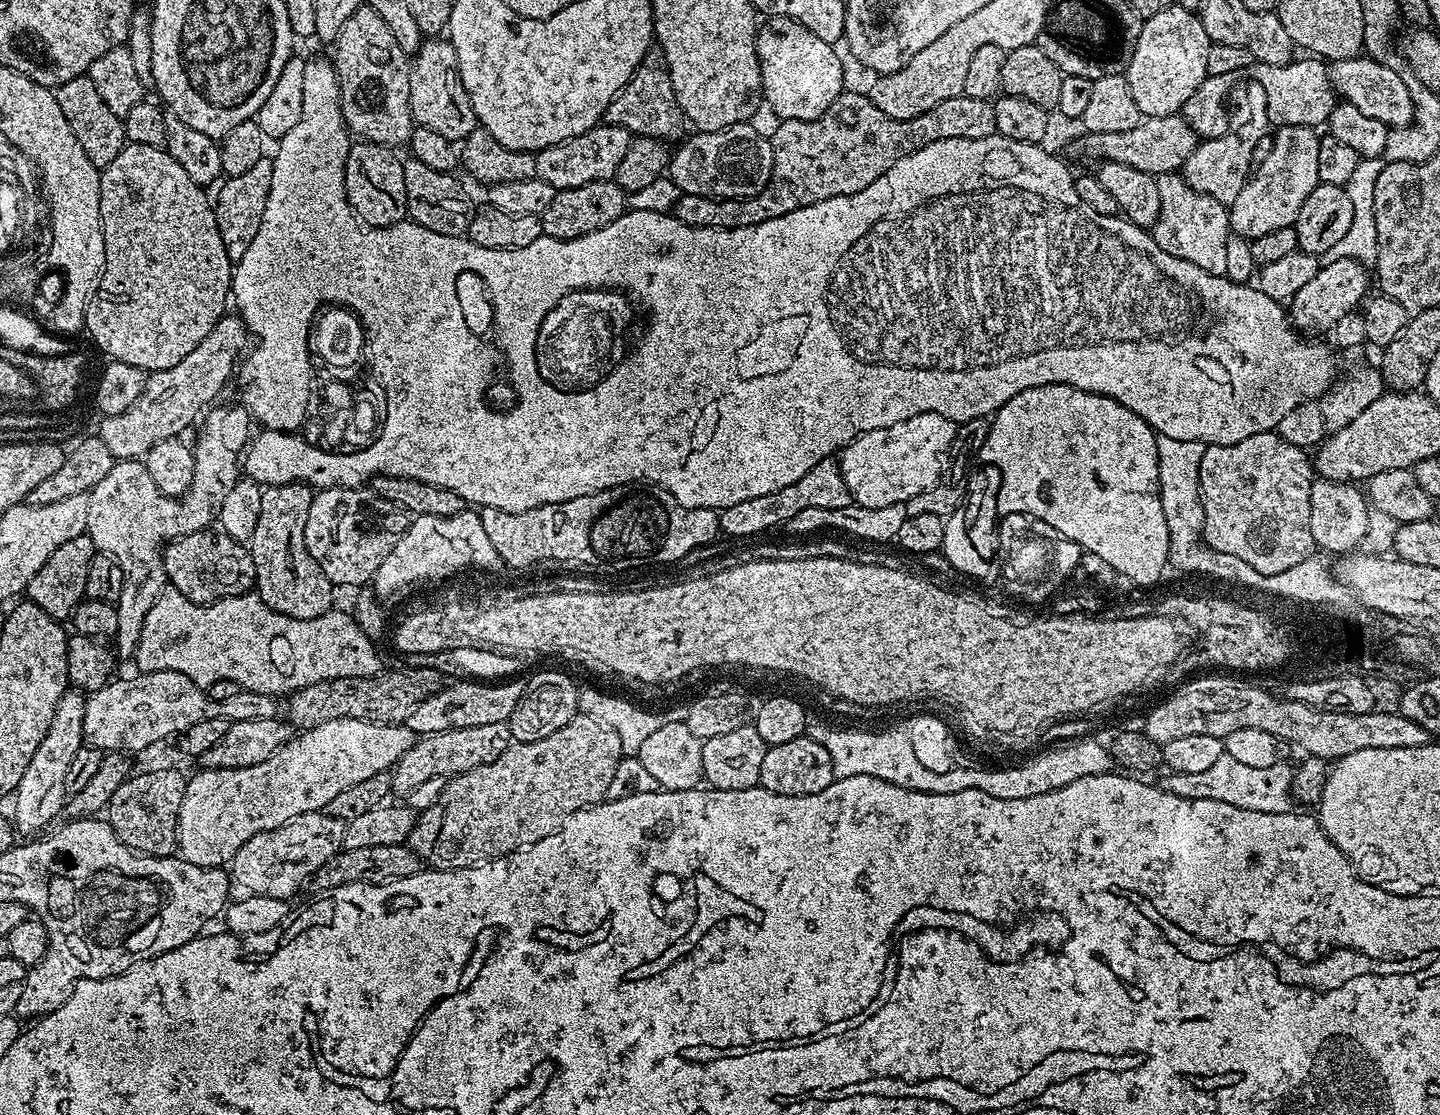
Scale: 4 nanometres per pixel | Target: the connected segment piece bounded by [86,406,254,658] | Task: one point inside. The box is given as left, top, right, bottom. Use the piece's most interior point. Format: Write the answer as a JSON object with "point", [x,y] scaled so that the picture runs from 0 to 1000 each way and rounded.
{"point":[90,464]}

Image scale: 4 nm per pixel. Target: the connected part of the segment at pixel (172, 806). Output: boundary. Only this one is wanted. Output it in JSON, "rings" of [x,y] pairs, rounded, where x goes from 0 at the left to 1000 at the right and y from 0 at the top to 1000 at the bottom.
{"rings":[[[126,691],[105,691],[103,693],[94,692],[90,695],[88,700],[79,709],[76,719],[74,724],[74,735],[76,741],[82,748],[82,752],[94,764],[99,764],[101,768],[118,768],[123,763],[122,745],[124,744],[124,734],[126,723],[126,712],[129,709],[131,700]]]}

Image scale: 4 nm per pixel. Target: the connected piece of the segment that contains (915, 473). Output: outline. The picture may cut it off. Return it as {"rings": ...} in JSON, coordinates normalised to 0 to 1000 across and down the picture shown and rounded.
{"rings":[[[644,370],[635,371],[635,375],[629,375],[629,378],[621,378],[621,382],[604,386],[599,387],[598,391],[594,391],[590,397],[586,399],[582,409],[585,429],[588,429],[592,449],[598,456],[621,454],[628,452],[632,447],[650,437],[656,430],[656,419],[658,416],[658,408],[662,408],[663,405],[665,383],[660,375]]]}

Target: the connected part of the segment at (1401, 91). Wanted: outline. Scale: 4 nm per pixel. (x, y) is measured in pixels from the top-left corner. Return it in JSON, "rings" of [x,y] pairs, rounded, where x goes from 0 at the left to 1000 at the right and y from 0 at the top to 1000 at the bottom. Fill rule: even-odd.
{"rings":[[[945,48],[922,57],[922,73],[933,92],[941,95],[951,106],[957,106],[965,117],[976,115],[981,110],[983,97],[981,93],[981,79],[960,53]]]}

